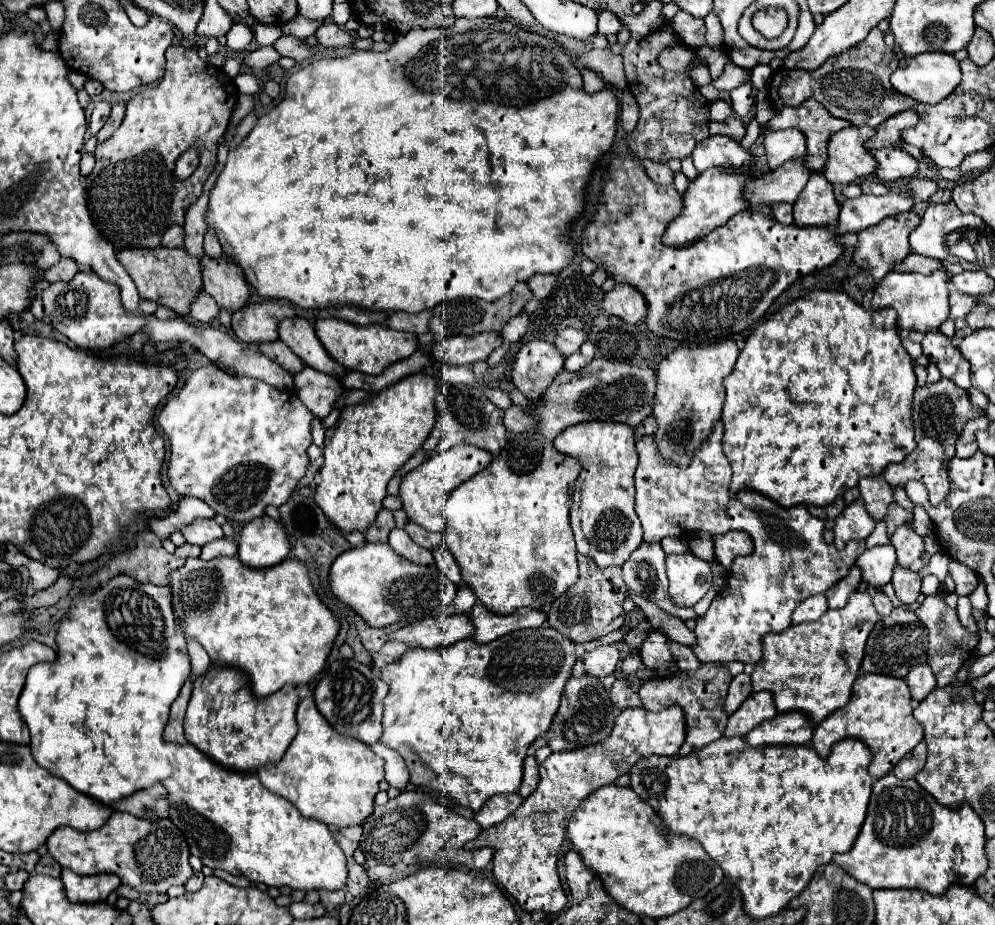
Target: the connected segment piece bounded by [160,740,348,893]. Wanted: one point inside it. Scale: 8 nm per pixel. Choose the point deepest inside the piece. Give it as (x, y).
(230, 821)

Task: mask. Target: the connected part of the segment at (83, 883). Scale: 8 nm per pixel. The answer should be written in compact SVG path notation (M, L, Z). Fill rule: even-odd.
M62 869L62 881L66 885L68 899L72 903L104 903L110 891L114 891L120 885L120 879L116 875L92 875L92 877L82 877L72 873L70 869Z

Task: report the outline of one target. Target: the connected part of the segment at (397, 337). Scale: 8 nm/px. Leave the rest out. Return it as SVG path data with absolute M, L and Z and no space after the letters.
M324 317L316 321L316 335L326 351L348 371L360 371L368 375L380 375L388 365L410 357L418 349L418 339L412 333L396 331L386 325L352 325L336 317Z

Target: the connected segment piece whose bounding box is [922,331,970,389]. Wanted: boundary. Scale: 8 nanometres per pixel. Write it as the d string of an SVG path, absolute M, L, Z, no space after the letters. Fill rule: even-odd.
M940 331L926 333L922 349L928 361L940 369L942 377L954 381L962 389L970 389L970 363L960 355L946 335Z

